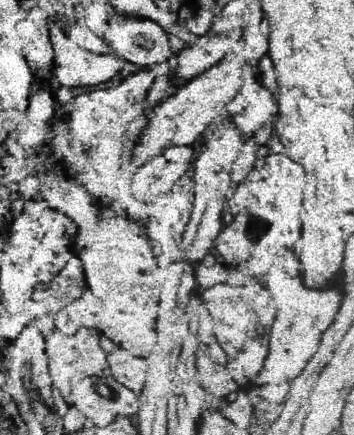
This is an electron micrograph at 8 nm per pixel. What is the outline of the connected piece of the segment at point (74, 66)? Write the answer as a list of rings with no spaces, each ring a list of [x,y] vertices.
[[[56,18],[48,20],[48,30],[50,30],[50,42],[52,42],[52,50],[54,50],[54,64],[56,64],[56,80],[66,86],[66,88],[88,88],[88,86],[98,86],[108,82],[110,78],[114,78],[122,68],[124,68],[124,60],[114,56],[114,54],[92,54],[88,50],[78,48],[74,42],[70,42],[68,36],[64,36],[60,24]]]

